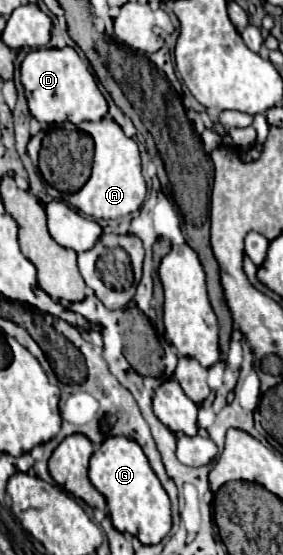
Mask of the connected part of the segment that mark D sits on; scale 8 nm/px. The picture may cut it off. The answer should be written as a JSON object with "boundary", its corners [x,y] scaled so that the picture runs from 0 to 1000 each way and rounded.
{"boundary":[[[117,88],[74,114],[74,150],[110,207],[152,222],[223,222],[230,214],[279,225],[286,218],[357,218],[378,207],[378,182],[350,164],[307,114],[265,88]]]}

